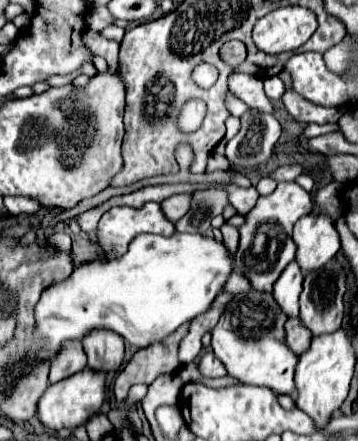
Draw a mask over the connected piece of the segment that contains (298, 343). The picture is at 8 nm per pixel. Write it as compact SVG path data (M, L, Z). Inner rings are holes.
M288 318L286 322L286 342L288 346L296 352L296 354L302 354L302 350L306 350L310 346L310 340L312 340L312 334L306 326L302 326L302 320L300 318Z

